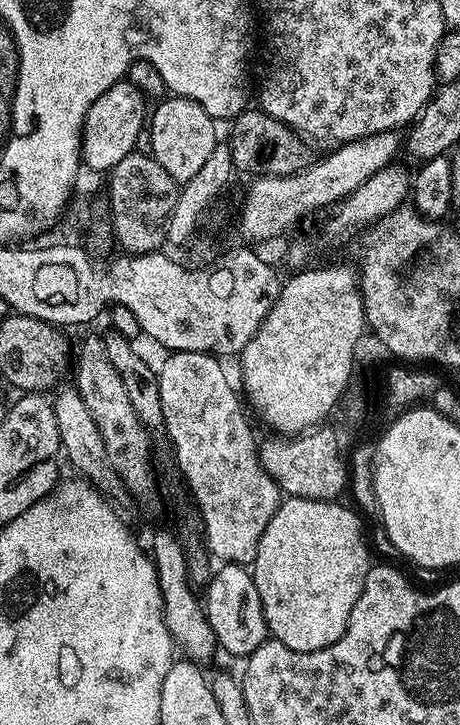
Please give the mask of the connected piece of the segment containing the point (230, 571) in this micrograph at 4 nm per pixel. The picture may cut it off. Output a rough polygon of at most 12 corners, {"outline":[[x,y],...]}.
{"outline":[[221,563],[203,593],[219,651],[269,639],[251,571]]}

